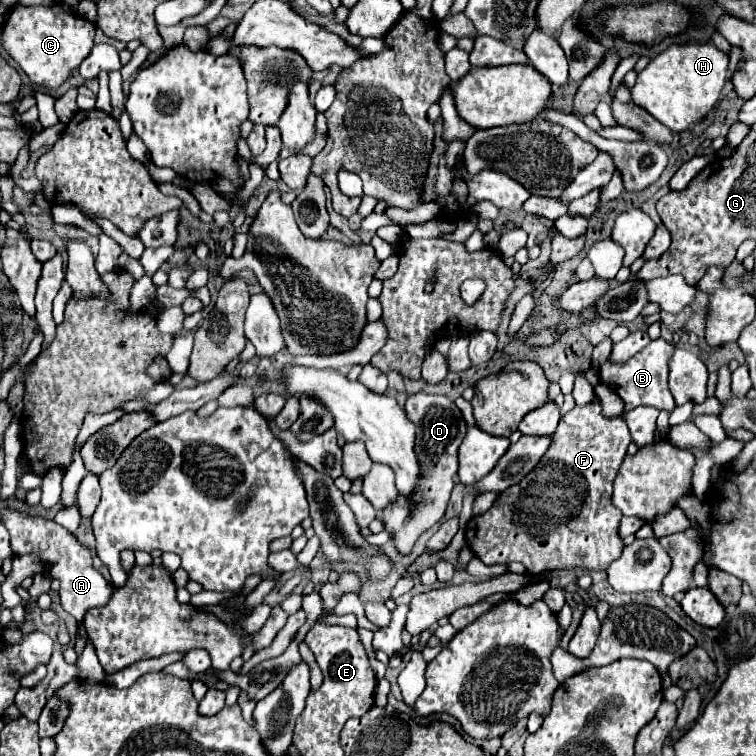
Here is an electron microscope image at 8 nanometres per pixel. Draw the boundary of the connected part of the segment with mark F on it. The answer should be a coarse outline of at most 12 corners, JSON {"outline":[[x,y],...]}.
{"outline":[[599,401],[465,529],[485,565],[607,571],[631,437]]}

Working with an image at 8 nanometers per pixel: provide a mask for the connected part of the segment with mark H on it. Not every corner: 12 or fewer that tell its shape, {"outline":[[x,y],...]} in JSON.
{"outline":[[673,43],[637,75],[633,103],[671,131],[719,101],[729,55]]}

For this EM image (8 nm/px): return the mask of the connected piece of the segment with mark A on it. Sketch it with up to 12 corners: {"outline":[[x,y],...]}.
{"outline":[[3,505],[13,555],[35,553],[79,623],[113,585],[53,519]]}

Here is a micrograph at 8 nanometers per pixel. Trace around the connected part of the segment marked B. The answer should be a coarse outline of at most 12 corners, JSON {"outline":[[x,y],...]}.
{"outline":[[663,337],[615,365],[599,367],[625,409],[673,411],[667,365],[675,345]]}

